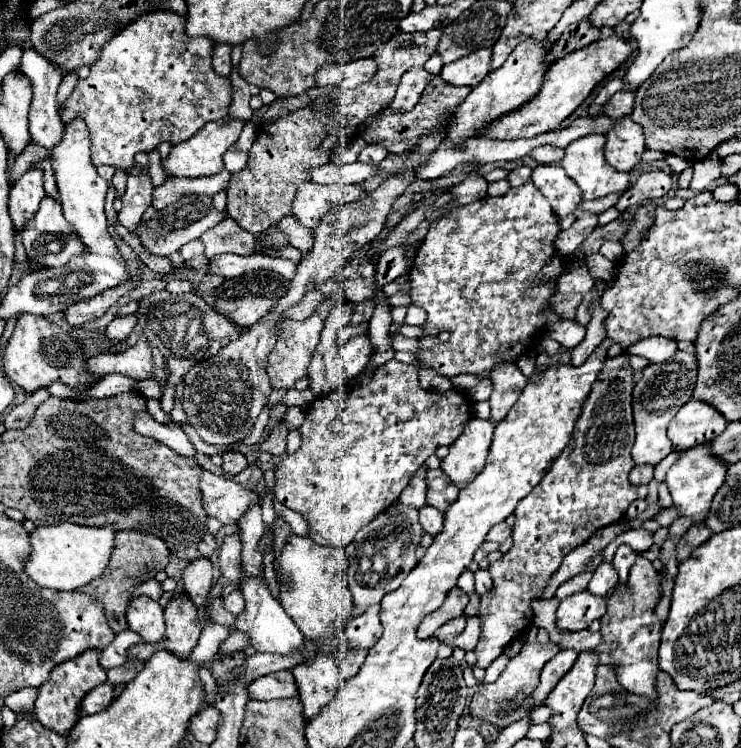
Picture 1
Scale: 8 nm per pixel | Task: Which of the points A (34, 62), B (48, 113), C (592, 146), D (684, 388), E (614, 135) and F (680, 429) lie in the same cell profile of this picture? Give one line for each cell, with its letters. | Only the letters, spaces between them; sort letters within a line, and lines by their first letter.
A B
C
D
E
F

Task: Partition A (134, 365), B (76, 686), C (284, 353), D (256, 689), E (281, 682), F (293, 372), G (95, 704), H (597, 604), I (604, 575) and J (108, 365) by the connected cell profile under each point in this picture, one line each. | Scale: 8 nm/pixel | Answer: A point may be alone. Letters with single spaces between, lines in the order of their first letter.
A J
B
C F
D E
G
H
I

